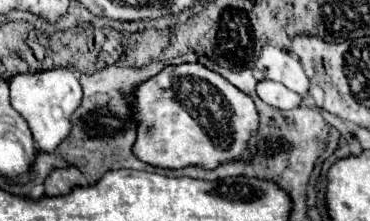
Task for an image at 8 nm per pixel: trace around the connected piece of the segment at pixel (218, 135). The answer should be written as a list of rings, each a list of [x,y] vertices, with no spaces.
[[[201,63],[165,67],[137,89],[133,103],[139,125],[133,153],[155,167],[201,165],[213,169],[225,161],[247,159],[247,141],[259,127],[251,97]]]

